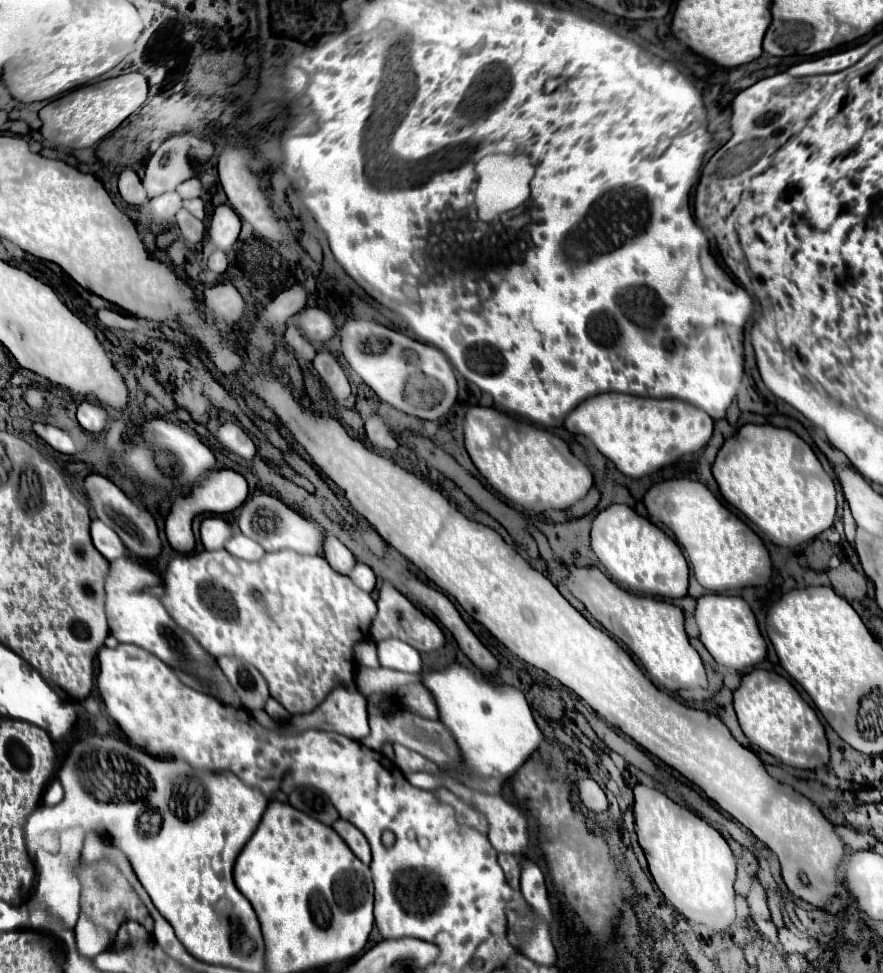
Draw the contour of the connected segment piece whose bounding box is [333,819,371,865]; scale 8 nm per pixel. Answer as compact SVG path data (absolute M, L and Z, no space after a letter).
M339 819L333 823L333 829L339 833L339 837L349 845L349 849L365 863L369 865L371 863L371 851L369 851L369 843L365 839L365 835L351 823Z

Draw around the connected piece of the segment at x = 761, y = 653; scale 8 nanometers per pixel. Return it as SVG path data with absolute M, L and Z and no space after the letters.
M713 593L699 597L697 609L695 609L695 621L701 631L699 641L707 647L707 651L713 655L713 659L719 665L737 669L737 671L745 671L765 659L767 643L765 643L763 635L759 633L751 607L741 597L713 595Z

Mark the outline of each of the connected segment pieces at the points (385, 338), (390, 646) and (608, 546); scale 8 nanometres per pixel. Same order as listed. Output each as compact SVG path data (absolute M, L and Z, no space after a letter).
M347 319L341 327L341 351L349 367L377 393L381 401L407 415L435 421L445 415L457 399L457 379L447 357L439 349L423 347L423 343L417 343L385 325L365 319Z
M397 639L379 641L377 651L379 651L381 667L405 671L405 673L421 673L421 669L423 669L419 651L403 641L397 641Z
M611 505L595 517L591 529L591 549L611 579L627 591L667 599L687 595L689 567L679 545L627 505Z

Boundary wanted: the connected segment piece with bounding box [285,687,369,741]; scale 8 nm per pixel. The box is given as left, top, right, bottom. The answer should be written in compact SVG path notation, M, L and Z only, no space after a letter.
M337 687L313 713L295 715L285 725L297 731L325 729L359 741L369 735L367 701L361 699L359 691Z

